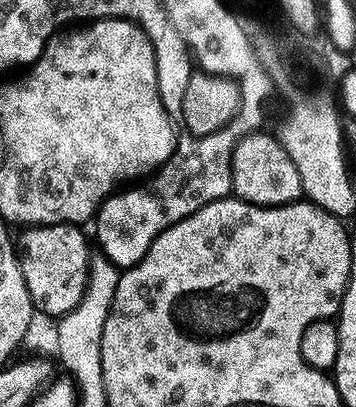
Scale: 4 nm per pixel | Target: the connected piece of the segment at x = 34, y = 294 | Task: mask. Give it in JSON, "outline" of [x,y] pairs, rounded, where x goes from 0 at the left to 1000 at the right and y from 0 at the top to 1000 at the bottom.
{"outline":[[[154,550],[138,560],[81,558],[62,600],[62,656],[93,749],[225,747],[244,720],[264,619],[247,612],[239,563],[211,550]]]}

